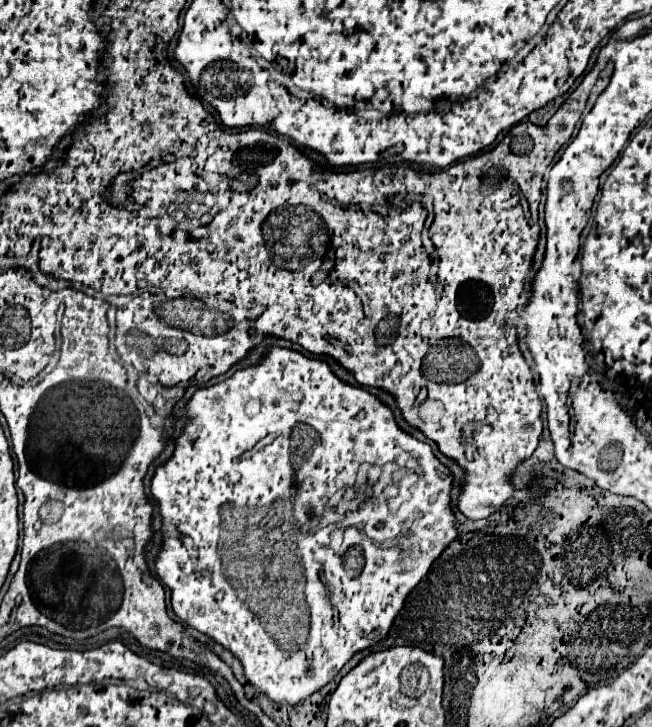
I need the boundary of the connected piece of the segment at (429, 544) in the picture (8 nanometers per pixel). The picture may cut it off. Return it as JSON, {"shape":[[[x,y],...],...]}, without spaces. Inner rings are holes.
{"shape":[[[269,345],[267,353],[257,365],[243,367],[235,371],[229,379],[215,383],[211,387],[197,389],[193,397],[185,403],[185,429],[175,439],[173,455],[167,463],[159,465],[155,469],[155,475],[151,479],[151,497],[159,505],[159,513],[163,519],[163,541],[161,549],[155,557],[155,571],[163,585],[171,589],[171,601],[173,601],[173,613],[187,623],[189,627],[197,629],[199,633],[211,637],[225,649],[229,649],[243,665],[245,679],[249,685],[253,685],[257,691],[265,693],[275,703],[287,703],[287,705],[299,705],[305,703],[313,693],[317,693],[323,685],[331,683],[335,675],[343,669],[343,665],[359,651],[369,649],[377,645],[391,629],[391,623],[395,621],[395,615],[403,609],[407,593],[411,593],[429,573],[433,561],[459,537],[457,533],[457,521],[455,513],[451,509],[451,489],[453,489],[453,473],[447,465],[443,465],[431,447],[423,441],[417,441],[409,431],[403,431],[397,425],[397,419],[389,405],[385,405],[377,395],[369,393],[363,387],[349,385],[341,381],[323,359],[307,357],[295,349]],[[411,457],[419,459],[425,477],[411,487],[411,499],[399,507],[395,515],[389,513],[385,501],[371,499],[365,505],[361,505],[357,511],[351,511],[345,515],[343,521],[333,523],[325,529],[319,529],[319,523],[323,519],[323,513],[327,509],[327,503],[331,495],[335,495],[341,489],[349,489],[355,481],[357,469],[365,461],[409,461]],[[171,523],[179,529],[181,535],[171,535]]]}

